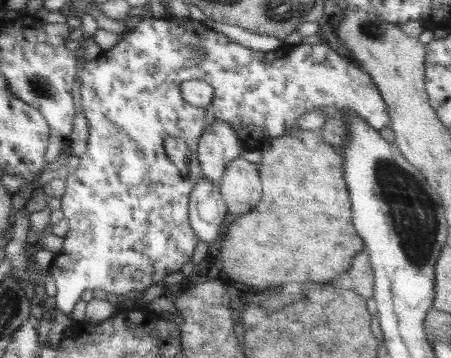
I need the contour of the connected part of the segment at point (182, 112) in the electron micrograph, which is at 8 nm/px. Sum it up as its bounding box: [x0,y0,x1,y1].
[49,17,391,317]

